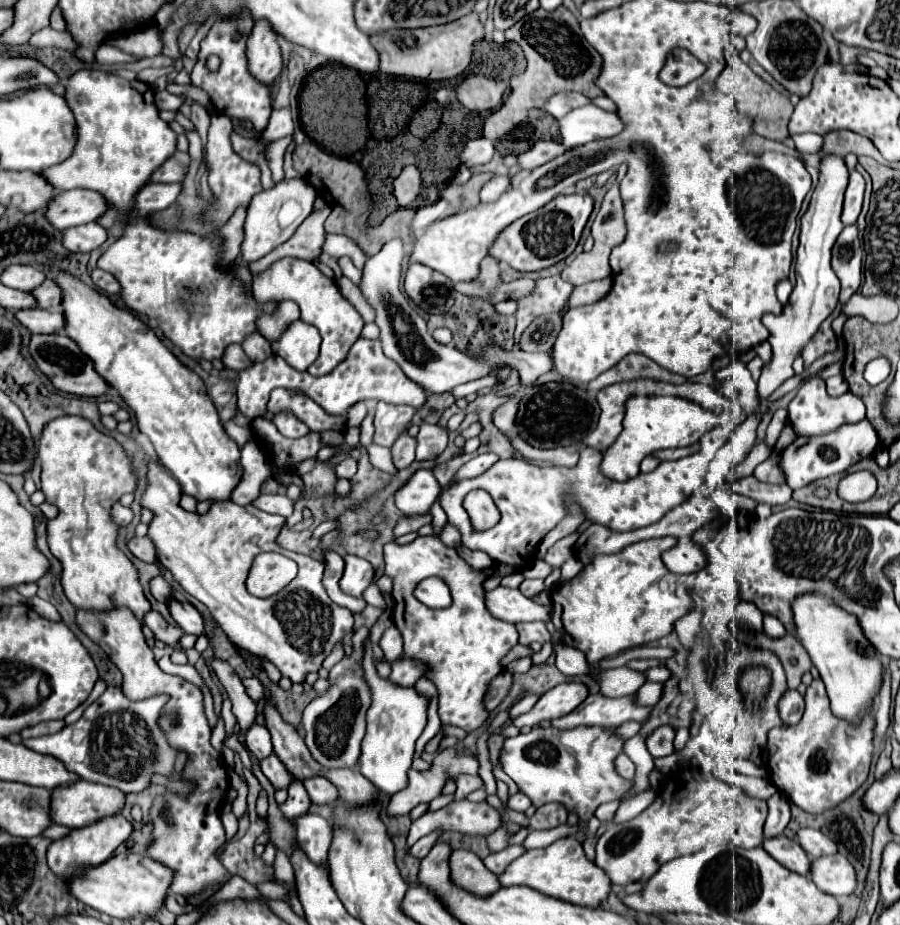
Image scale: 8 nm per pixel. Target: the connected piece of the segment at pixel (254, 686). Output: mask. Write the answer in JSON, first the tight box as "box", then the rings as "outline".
{"box":[243,677,265,701],"outline":[[[257,677],[243,679],[243,685],[245,685],[245,689],[247,689],[247,693],[249,693],[249,697],[251,697],[253,701],[265,699],[265,687],[263,687],[263,683],[261,683]]]}

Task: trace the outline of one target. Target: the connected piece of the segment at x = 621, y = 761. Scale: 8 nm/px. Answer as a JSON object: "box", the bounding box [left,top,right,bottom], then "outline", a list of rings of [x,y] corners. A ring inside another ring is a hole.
{"box":[615,753,635,779],"outline":[[[623,753],[615,759],[615,769],[625,779],[633,779],[635,777],[635,765],[633,765],[633,761],[627,755],[623,755]]]}

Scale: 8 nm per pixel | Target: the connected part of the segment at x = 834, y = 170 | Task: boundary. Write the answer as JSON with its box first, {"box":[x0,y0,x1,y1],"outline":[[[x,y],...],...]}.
{"box":[759,155,849,393],"outline":[[[823,155],[819,163],[819,183],[813,191],[809,207],[801,217],[801,235],[799,235],[799,249],[797,249],[797,283],[793,293],[779,315],[765,315],[763,323],[769,329],[769,343],[773,357],[769,363],[763,365],[759,377],[759,389],[771,393],[783,385],[785,379],[793,377],[793,361],[803,353],[807,343],[819,331],[821,323],[831,315],[839,299],[839,279],[831,267],[831,247],[835,245],[843,223],[841,223],[841,209],[843,197],[849,183],[849,169],[839,155]]]}

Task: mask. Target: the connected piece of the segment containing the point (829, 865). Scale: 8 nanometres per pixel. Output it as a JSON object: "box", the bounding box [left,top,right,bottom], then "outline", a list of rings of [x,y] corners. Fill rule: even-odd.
{"box":[811,853,857,897],"outline":[[[839,853],[813,861],[811,877],[821,891],[831,893],[835,897],[851,895],[857,887],[855,867],[849,863],[847,857],[841,857]]]}

